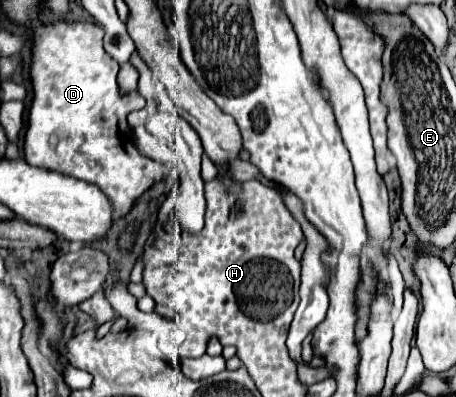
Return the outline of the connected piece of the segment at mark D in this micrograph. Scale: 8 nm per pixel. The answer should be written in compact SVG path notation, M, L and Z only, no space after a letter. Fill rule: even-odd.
M50 23L36 31L34 57L30 67L34 101L28 117L28 131L24 139L24 159L40 169L70 175L98 185L112 201L114 215L124 217L134 199L148 191L152 185L164 181L172 167L150 157L144 157L134 143L134 133L126 121L126 115L146 105L146 99L138 93L122 93L116 81L118 63L102 49L102 29L94 23Z

